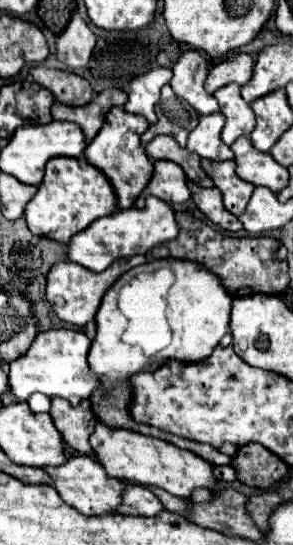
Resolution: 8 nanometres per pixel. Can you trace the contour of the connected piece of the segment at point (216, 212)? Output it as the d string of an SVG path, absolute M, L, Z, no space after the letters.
M187 181L187 187L191 191L191 197L193 197L197 209L207 219L211 219L215 225L219 225L221 229L227 229L227 231L239 231L239 229L243 229L241 221L223 207L223 201L221 201L221 195L219 195L217 187L203 189L203 187L199 187L199 185L191 183L191 181Z

